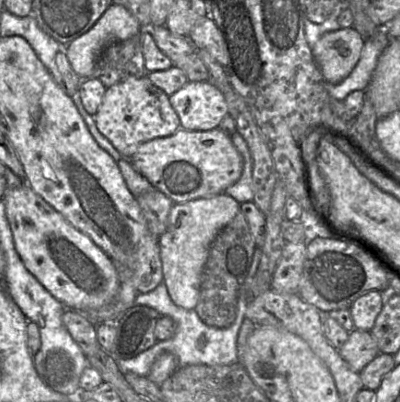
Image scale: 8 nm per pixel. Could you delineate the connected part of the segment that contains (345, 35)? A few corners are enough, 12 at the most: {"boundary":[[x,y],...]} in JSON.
{"boundary":[[353,26],[324,33],[311,49],[323,78],[345,79],[364,38]]}

